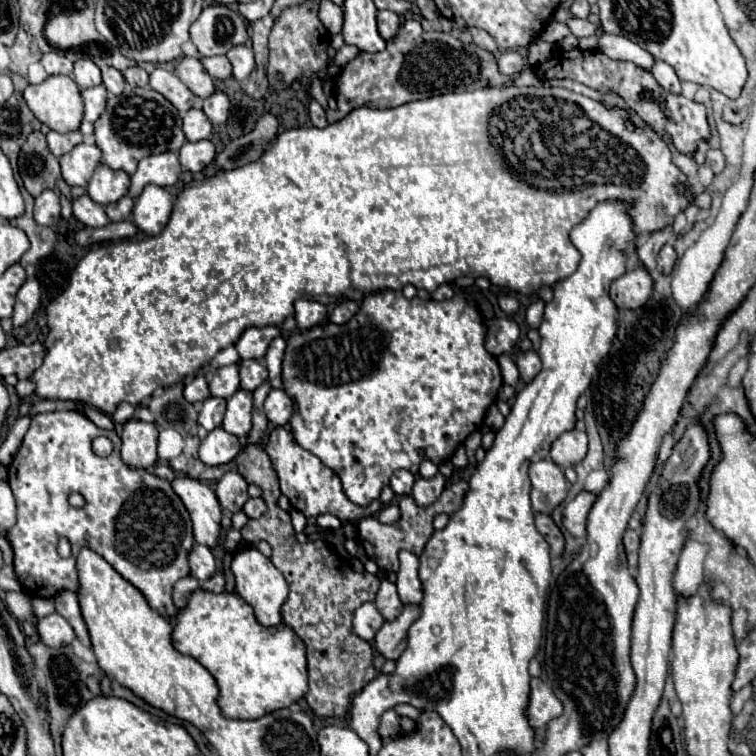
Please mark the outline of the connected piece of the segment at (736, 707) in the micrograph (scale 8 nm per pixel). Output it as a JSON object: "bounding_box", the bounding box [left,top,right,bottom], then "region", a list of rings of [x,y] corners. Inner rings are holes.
{"bounding_box":[730,687,750,715],"region":[[[748,687],[742,689],[742,691],[738,691],[738,693],[734,693],[732,703],[730,703],[730,709],[732,709],[734,715],[738,715],[738,713],[742,711],[742,707],[744,707],[744,699],[748,699],[748,697],[750,697],[750,689],[748,689]]]}

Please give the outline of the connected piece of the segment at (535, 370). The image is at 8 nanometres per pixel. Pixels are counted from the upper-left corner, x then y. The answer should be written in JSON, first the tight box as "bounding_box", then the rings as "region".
{"bounding_box":[516,351,542,383],"region":[[[524,351],[522,355],[518,355],[516,365],[520,369],[520,377],[524,383],[530,383],[540,373],[540,367],[542,367],[540,357],[534,351]]]}

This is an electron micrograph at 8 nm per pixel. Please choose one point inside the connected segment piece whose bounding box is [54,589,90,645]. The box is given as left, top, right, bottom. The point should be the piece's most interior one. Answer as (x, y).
(67, 605)

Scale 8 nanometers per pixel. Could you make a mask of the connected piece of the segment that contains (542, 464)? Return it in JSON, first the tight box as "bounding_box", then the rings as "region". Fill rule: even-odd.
{"bounding_box":[528,459,566,513],"region":[[[542,459],[530,465],[528,469],[530,481],[532,481],[532,491],[530,491],[530,499],[532,499],[532,509],[536,513],[552,513],[552,509],[556,505],[560,505],[566,499],[566,477],[562,473],[562,469],[550,461],[550,459]]]}

